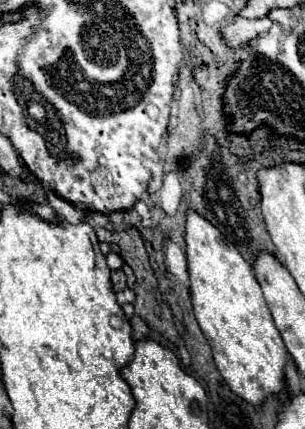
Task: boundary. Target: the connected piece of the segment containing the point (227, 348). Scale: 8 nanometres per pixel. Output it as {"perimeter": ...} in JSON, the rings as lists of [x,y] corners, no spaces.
{"perimeter":[[[193,209],[187,211],[185,243],[193,313],[213,349],[213,359],[231,391],[259,405],[269,393],[281,391],[287,349],[253,269],[237,247],[209,219]]]}

